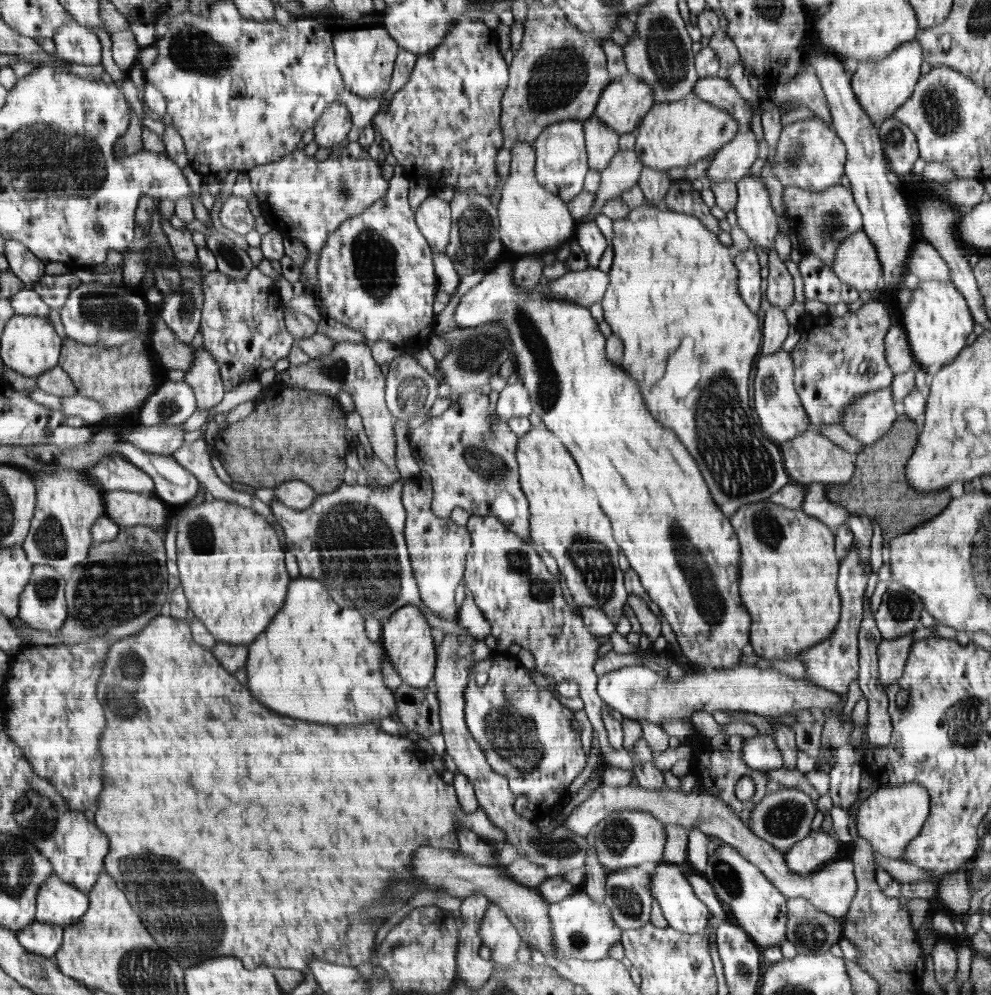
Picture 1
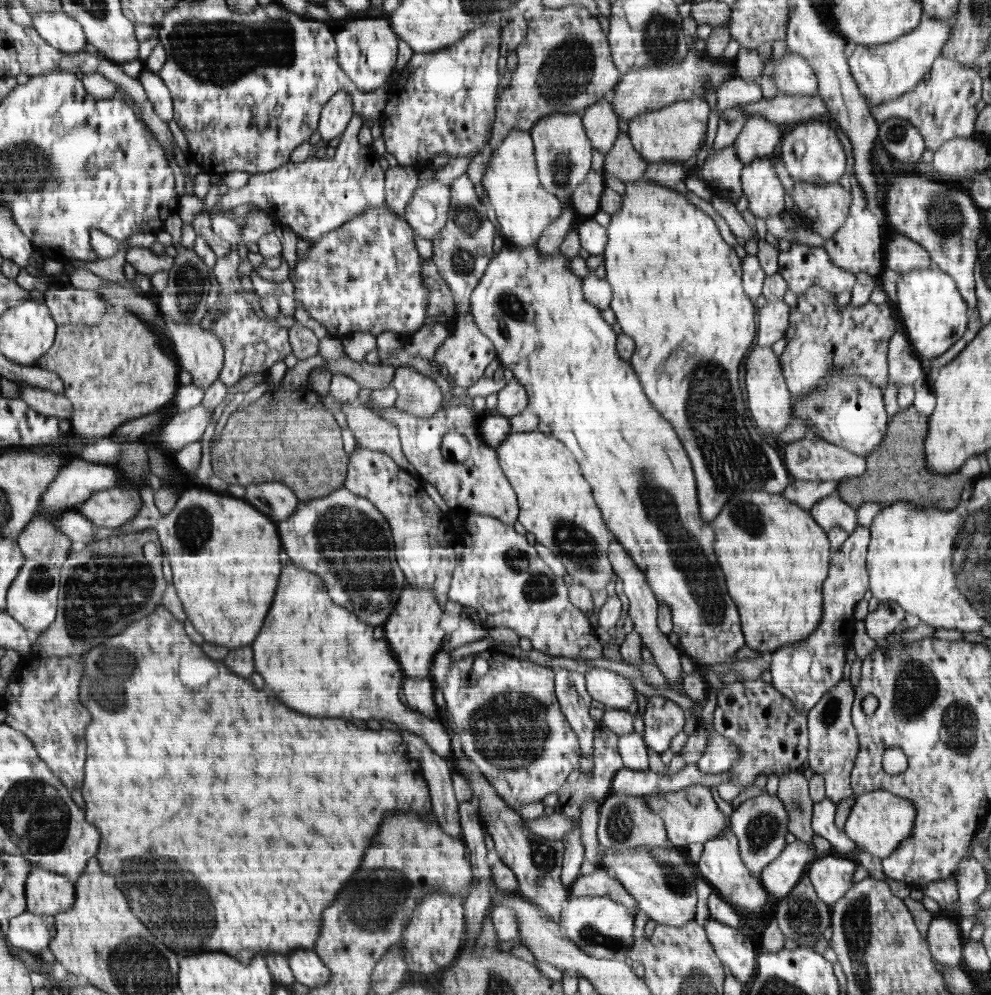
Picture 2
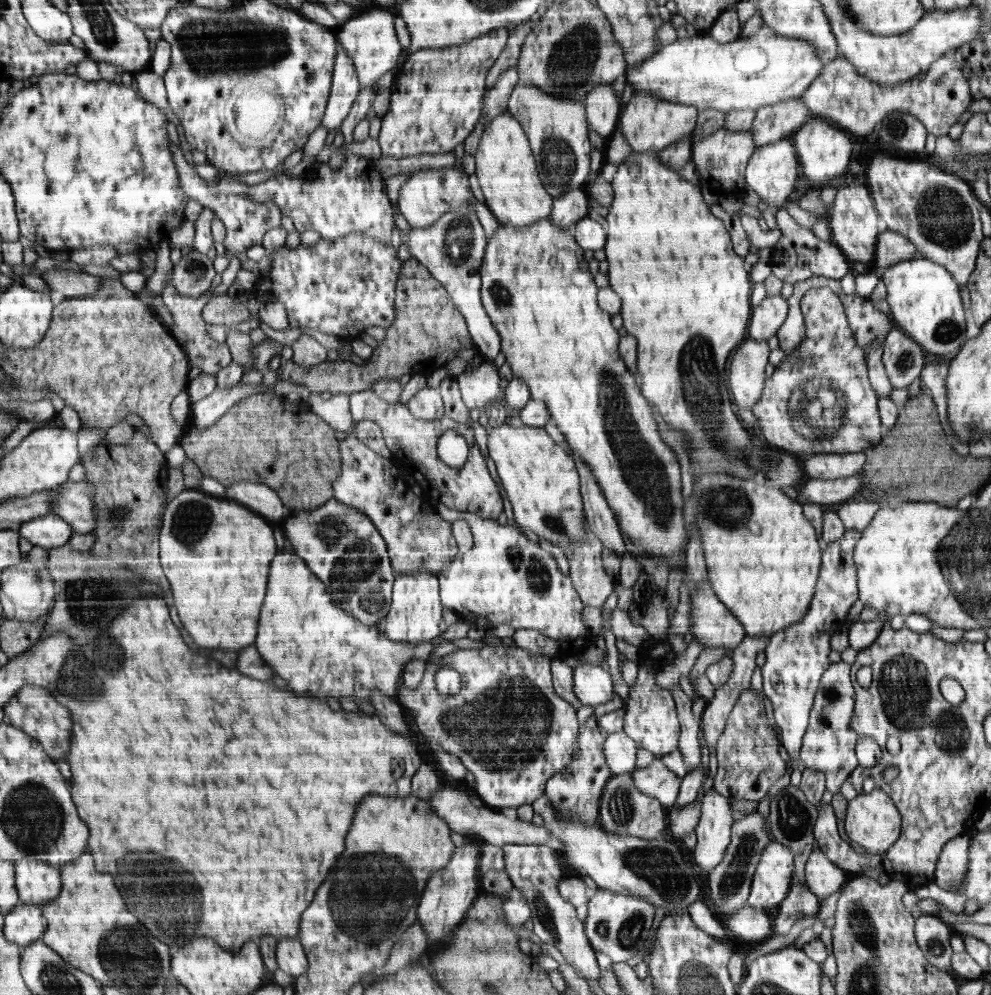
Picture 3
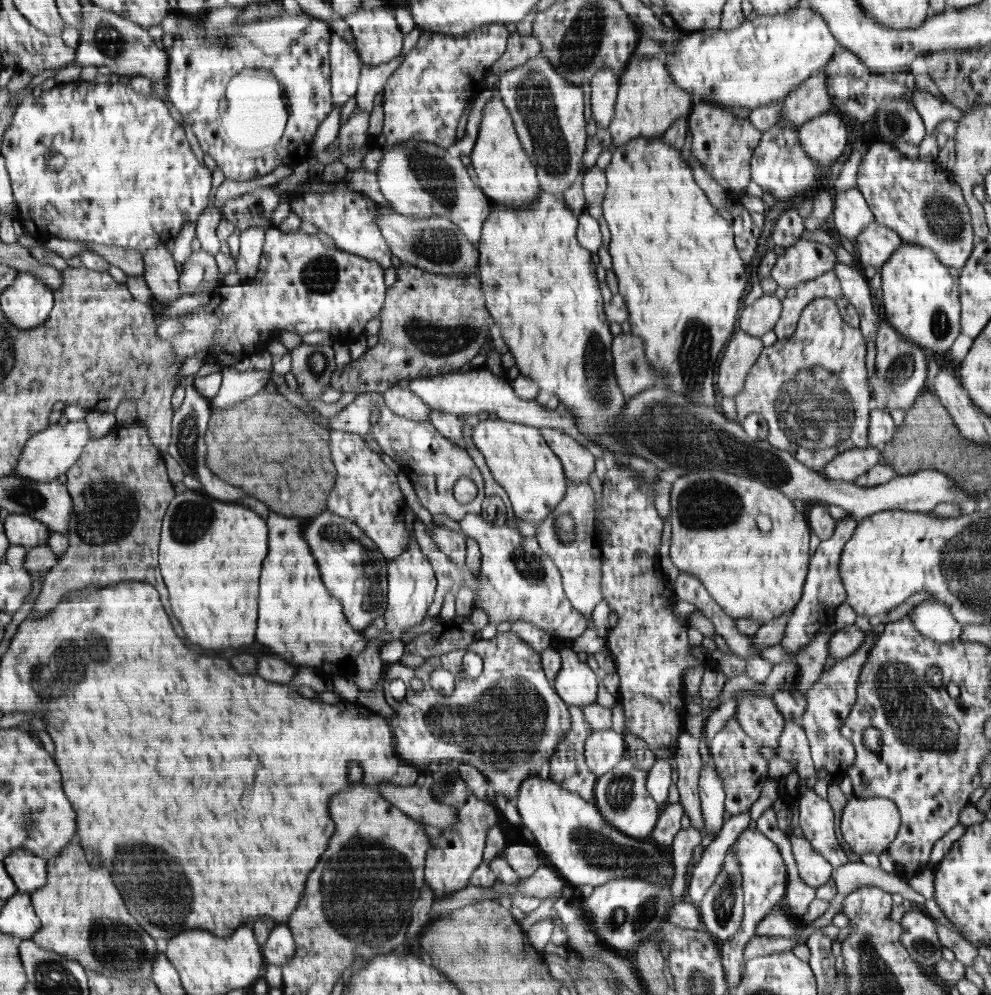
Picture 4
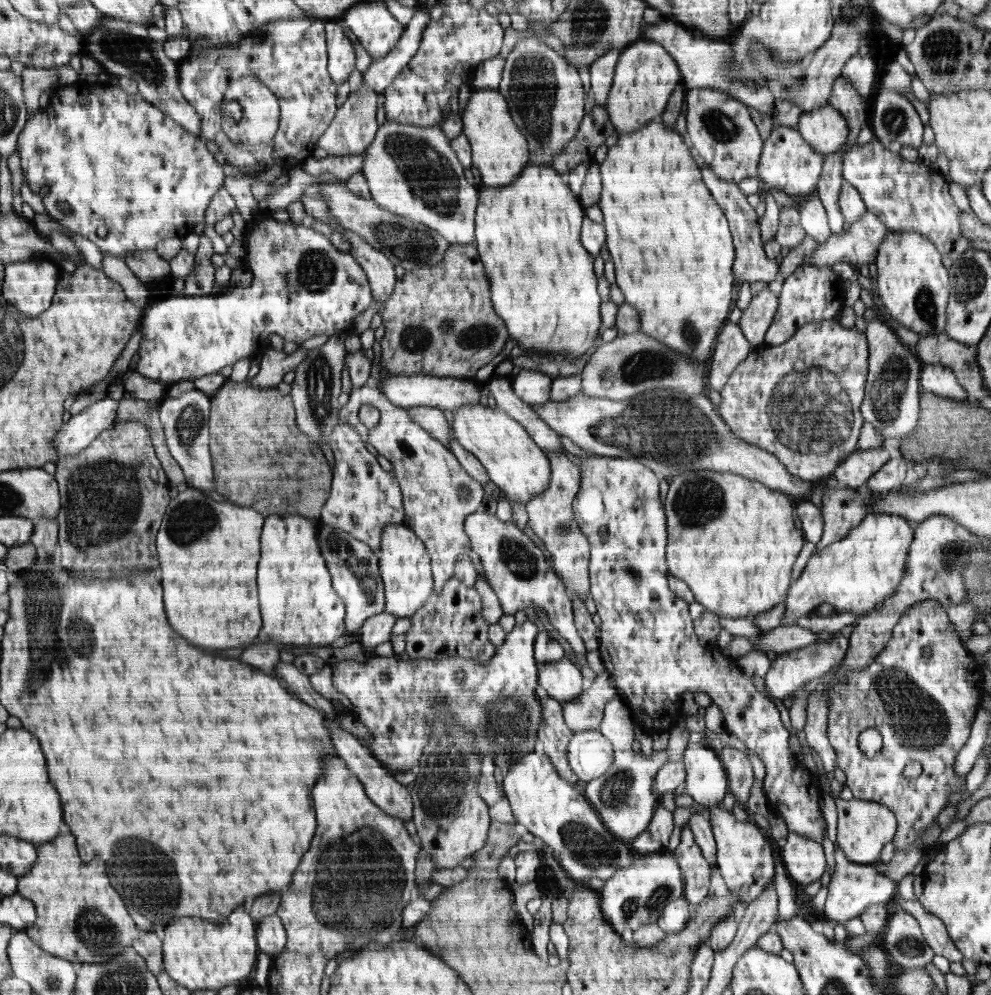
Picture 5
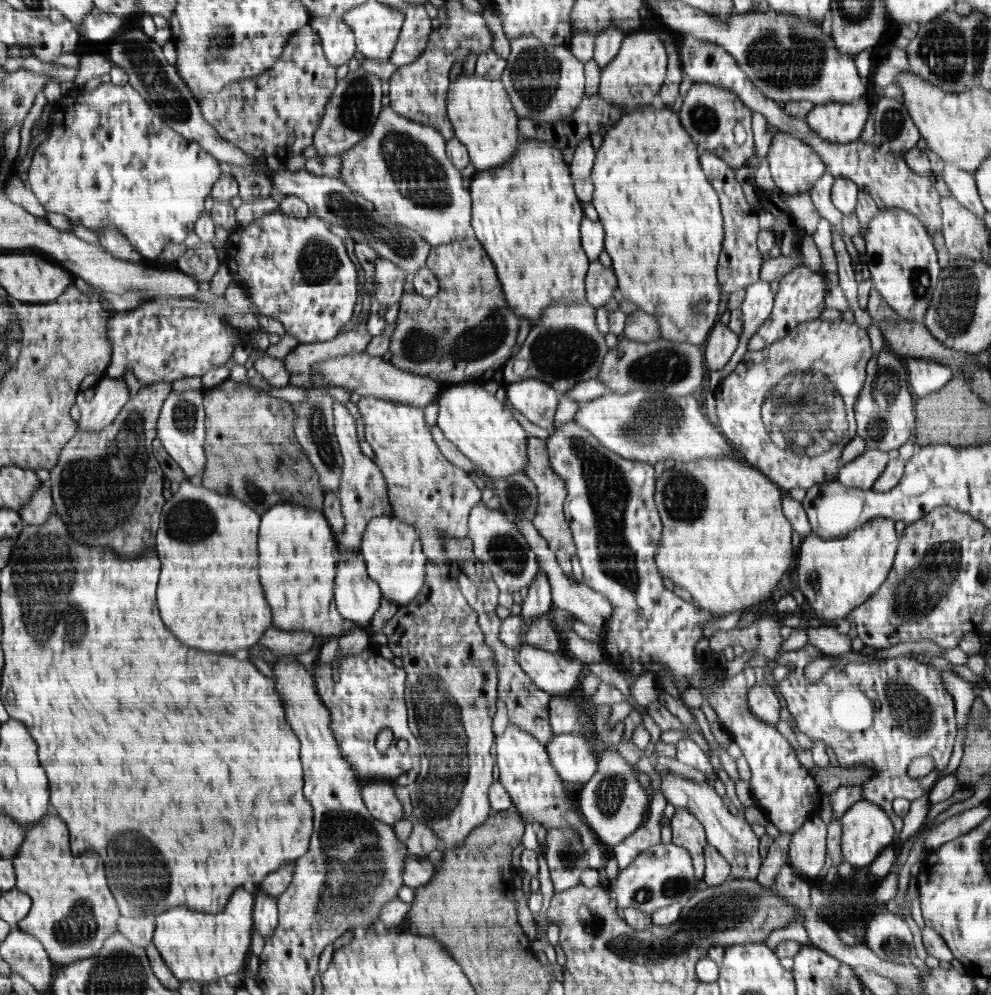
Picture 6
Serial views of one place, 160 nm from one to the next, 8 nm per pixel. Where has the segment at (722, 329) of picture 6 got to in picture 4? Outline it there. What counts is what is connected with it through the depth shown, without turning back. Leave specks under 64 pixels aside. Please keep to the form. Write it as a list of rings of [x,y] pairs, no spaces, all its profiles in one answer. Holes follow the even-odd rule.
[[[736,328],[718,367],[717,385],[723,396],[733,397],[744,390],[745,380],[763,348],[761,338]]]

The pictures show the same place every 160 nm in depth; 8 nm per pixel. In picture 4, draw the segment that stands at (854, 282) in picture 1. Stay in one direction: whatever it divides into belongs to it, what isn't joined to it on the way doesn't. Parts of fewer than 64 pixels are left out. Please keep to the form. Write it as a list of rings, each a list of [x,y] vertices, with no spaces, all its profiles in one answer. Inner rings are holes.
[[[857,188],[838,192],[834,198],[832,220],[834,228],[844,240],[856,243],[856,236],[875,222],[870,206]]]

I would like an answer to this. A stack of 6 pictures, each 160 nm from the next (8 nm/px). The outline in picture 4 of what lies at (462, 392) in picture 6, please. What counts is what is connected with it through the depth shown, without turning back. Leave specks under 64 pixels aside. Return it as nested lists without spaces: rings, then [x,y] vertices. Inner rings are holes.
[[[483,418],[477,426],[473,426],[472,442],[482,452],[484,460],[494,477],[494,480],[504,488],[512,504],[512,508],[520,520],[531,522],[536,526],[540,524],[556,508],[556,505],[564,498],[567,487],[565,475],[560,459],[546,445],[540,428],[520,423],[510,422],[497,418],[492,420]]]

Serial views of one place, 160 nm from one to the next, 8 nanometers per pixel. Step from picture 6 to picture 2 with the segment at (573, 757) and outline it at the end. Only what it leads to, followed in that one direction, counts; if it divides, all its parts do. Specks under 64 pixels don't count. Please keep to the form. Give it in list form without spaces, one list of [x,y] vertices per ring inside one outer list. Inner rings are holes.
[[[635,731],[617,736],[614,739],[614,745],[617,747],[622,759],[623,768],[638,771],[648,770],[648,755],[645,741]]]

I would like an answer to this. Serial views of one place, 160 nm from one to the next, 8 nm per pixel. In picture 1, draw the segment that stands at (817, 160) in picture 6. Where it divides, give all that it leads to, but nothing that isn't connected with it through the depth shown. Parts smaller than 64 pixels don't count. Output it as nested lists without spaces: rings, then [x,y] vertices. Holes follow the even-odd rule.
[[[748,174],[736,183],[736,187],[738,226],[750,237],[752,246],[757,245],[769,251],[774,247],[774,237],[779,228],[766,184],[758,175]]]

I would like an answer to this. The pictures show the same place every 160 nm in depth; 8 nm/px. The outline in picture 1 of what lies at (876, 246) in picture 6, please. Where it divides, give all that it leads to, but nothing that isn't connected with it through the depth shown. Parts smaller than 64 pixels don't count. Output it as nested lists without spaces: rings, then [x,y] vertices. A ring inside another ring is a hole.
[[[920,280],[918,288],[912,290],[910,304],[902,312],[902,327],[910,350],[917,364],[924,369],[932,364],[938,367],[950,364],[966,347],[967,336],[973,331],[975,323],[968,302],[951,280]]]

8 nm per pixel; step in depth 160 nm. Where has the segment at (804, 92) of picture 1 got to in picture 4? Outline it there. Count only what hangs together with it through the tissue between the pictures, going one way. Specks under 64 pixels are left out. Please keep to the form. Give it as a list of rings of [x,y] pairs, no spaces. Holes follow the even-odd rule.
[[[806,1],[780,14],[757,15],[752,21],[745,20],[739,27],[727,31],[684,32],[677,42],[675,52],[662,55],[666,68],[680,88],[685,88],[693,99],[706,99],[711,103],[740,108],[755,108],[784,100],[787,94],[803,80],[812,76],[821,66],[826,66],[838,48],[823,16],[816,12]]]

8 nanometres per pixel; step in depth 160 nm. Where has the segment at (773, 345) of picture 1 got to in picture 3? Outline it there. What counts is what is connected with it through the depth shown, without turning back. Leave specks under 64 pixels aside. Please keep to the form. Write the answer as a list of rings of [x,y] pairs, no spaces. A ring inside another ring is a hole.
[[[781,295],[764,298],[758,306],[754,306],[749,324],[750,338],[767,342],[769,338],[777,334],[787,317],[788,310],[787,300],[784,300]]]

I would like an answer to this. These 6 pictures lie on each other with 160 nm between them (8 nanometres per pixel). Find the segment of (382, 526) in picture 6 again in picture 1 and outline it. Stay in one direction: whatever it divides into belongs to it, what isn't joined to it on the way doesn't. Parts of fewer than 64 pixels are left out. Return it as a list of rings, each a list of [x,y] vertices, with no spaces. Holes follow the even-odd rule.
[[[416,605],[397,608],[386,620],[383,620],[380,643],[385,646],[387,661],[402,678],[404,684],[414,688],[426,688],[434,676],[434,644],[428,617]]]

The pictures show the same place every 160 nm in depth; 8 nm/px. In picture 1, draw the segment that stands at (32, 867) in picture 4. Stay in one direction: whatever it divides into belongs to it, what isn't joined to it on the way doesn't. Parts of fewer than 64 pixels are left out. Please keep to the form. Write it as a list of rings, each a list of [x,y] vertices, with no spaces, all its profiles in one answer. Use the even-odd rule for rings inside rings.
[[[50,875],[38,892],[36,920],[66,928],[69,924],[80,922],[89,906],[89,897],[85,892],[59,876]]]

